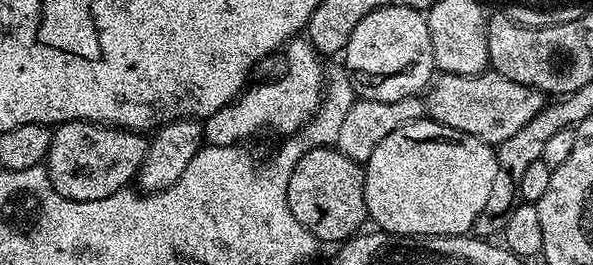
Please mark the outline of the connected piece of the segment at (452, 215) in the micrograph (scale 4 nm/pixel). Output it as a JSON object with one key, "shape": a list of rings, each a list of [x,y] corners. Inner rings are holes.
{"shape":[[[424,116],[417,122],[410,122],[401,128],[397,128],[393,132],[389,132],[389,136],[385,136],[385,140],[381,140],[381,144],[377,144],[377,148],[373,148],[373,156],[369,156],[369,160],[365,164],[363,171],[363,179],[365,180],[365,204],[367,205],[367,213],[370,221],[376,222],[380,231],[389,234],[398,234],[400,236],[463,236],[468,233],[467,230],[479,218],[479,213],[486,208],[491,202],[491,193],[495,190],[495,181],[501,178],[499,168],[499,155],[496,147],[490,142],[482,142],[477,140],[471,134],[465,132],[457,132],[453,128],[445,128],[441,124],[431,121],[430,118]]]}

